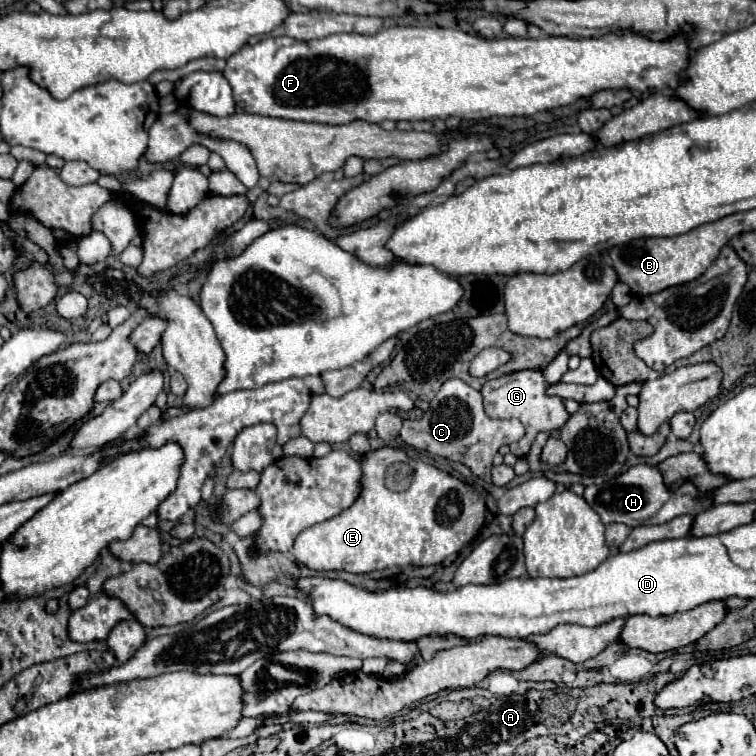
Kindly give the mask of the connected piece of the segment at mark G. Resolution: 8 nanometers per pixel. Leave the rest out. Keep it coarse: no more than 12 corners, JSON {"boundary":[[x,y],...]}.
{"boundary":[[516,371],[482,385],[494,419],[516,417],[524,457],[540,431],[568,421],[562,399],[546,395],[542,371]]}

